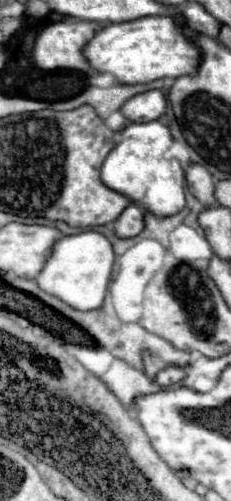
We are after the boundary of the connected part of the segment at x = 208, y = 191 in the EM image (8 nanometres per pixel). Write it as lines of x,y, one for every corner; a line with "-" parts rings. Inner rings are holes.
191,165
187,169
187,187
189,193
199,199
203,207
213,207
215,205
215,179
203,165

